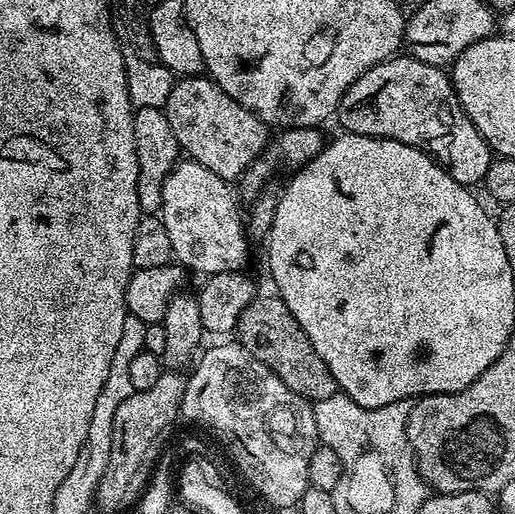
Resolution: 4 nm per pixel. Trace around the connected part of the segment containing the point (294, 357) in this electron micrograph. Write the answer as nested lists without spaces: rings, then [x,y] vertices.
[[[280,296],[272,297],[254,298],[243,312],[235,331],[241,345],[247,348],[247,352],[251,352],[251,356],[255,356],[255,360],[263,360],[263,364],[267,364],[267,368],[271,368],[275,376],[279,376],[279,380],[283,380],[283,384],[291,388],[291,392],[303,396],[307,401],[314,403],[327,400],[327,396],[335,396],[339,391],[335,376],[331,376],[331,368],[327,368],[327,364],[323,364],[319,357],[319,352],[311,348],[307,332],[299,328],[285,301]]]

